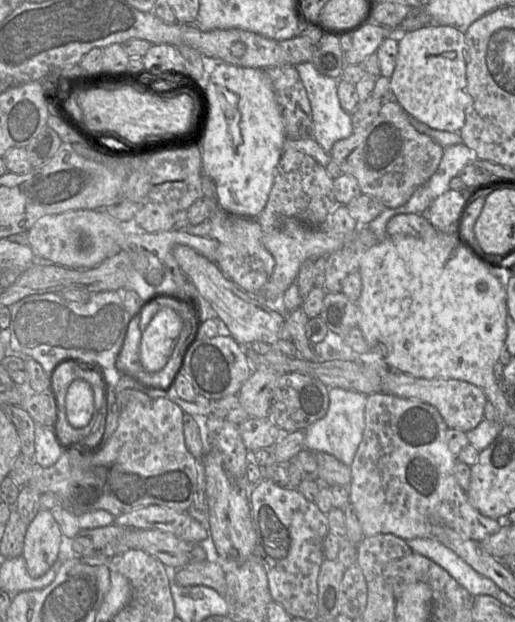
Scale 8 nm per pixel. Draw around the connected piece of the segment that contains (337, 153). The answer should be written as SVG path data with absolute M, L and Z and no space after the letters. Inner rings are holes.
M398 102L383 103L378 116L362 130L334 143L330 152L343 173L354 176L361 192L378 198L386 208L404 205L415 189L436 171L444 147L419 132Z

